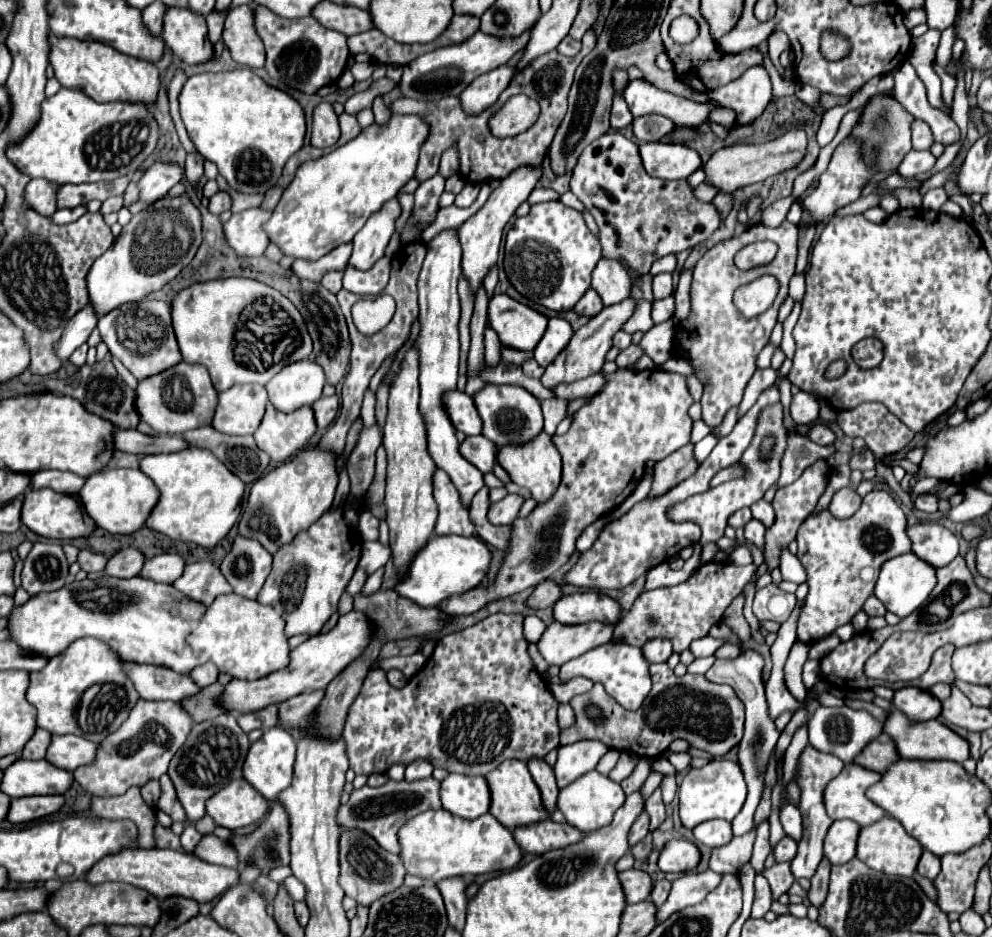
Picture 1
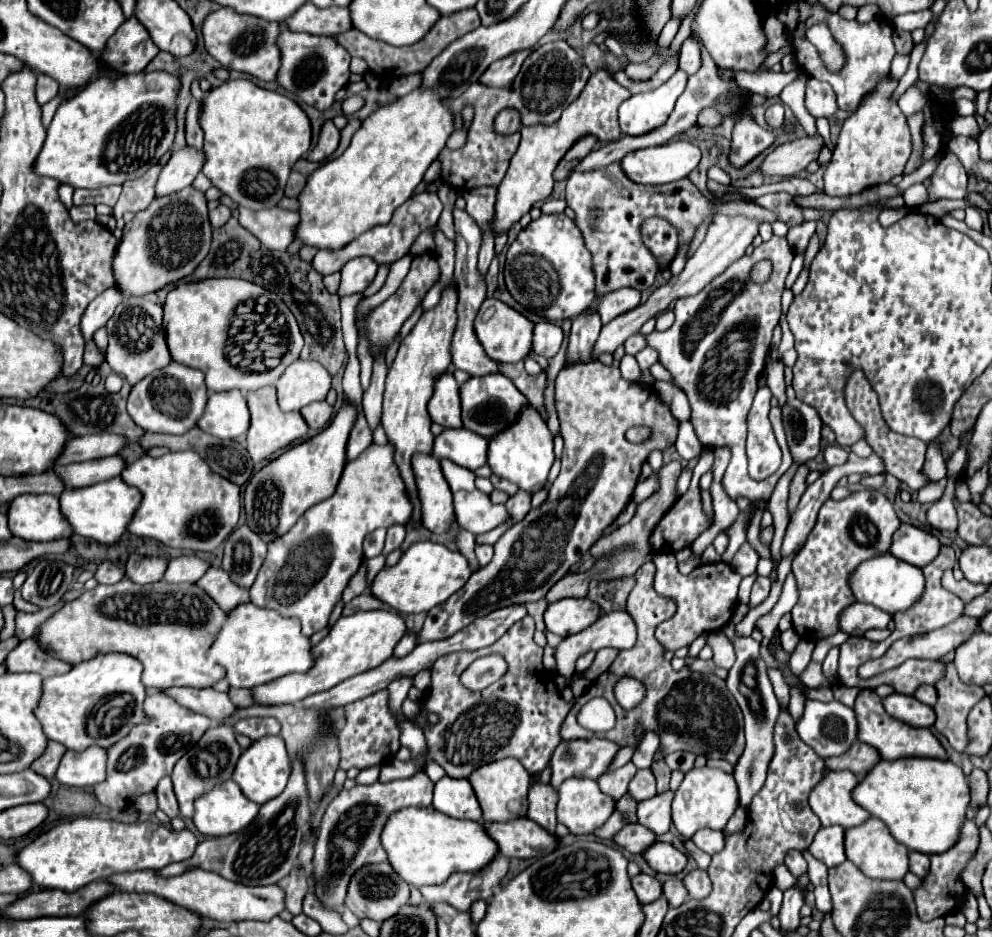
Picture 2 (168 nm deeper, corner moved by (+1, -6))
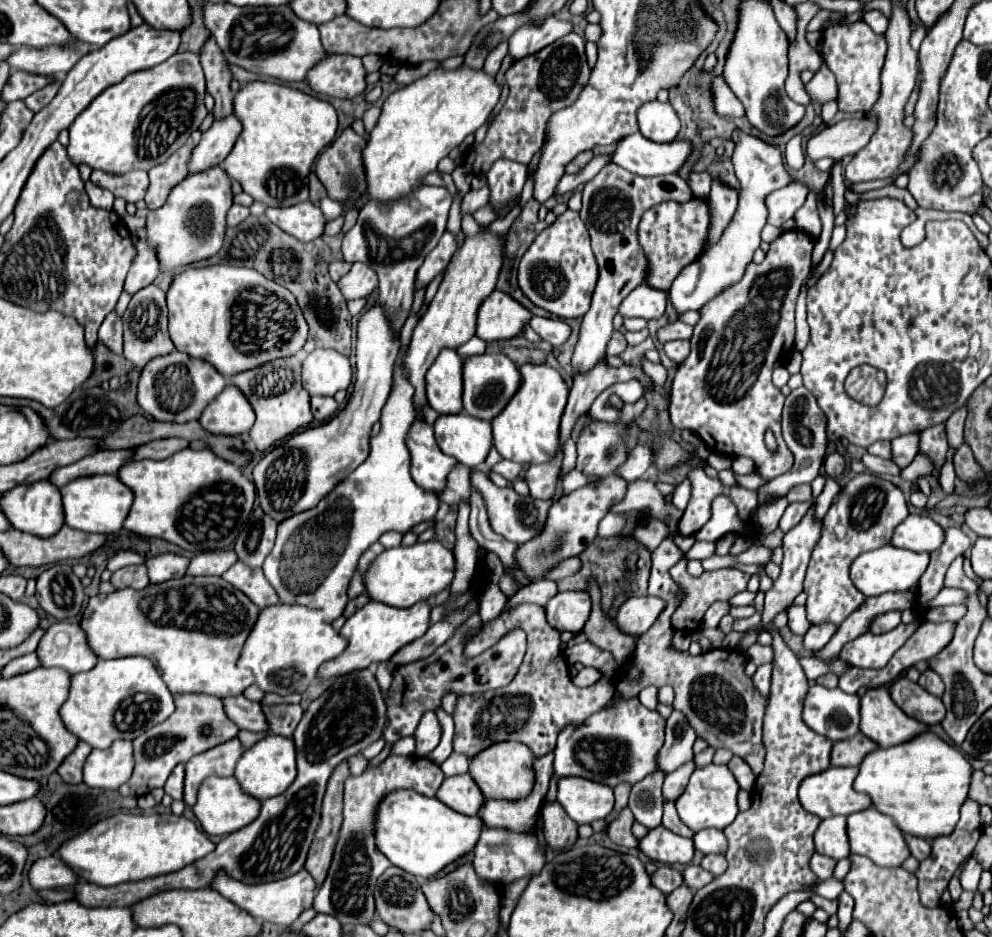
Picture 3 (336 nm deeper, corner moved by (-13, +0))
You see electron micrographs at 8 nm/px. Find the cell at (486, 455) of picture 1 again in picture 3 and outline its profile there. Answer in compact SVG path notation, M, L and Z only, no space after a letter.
M466 413L440 415L434 433L438 447L470 469L476 469L486 461L494 441L492 425Z

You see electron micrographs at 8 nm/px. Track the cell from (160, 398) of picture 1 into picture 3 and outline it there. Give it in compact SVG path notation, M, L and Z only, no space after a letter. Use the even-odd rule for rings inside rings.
M174 351L164 357L152 359L140 375L138 381L138 405L144 413L156 421L174 421L186 423L200 419L206 405L226 387L224 375L220 375L210 363L194 359L186 353ZM172 377L172 379L170 379Z

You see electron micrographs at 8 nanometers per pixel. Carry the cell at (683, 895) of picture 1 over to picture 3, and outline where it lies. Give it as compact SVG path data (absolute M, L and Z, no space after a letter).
M706 855L700 865L702 865L706 871L714 873L714 877L718 877L718 875L722 875L722 873L726 871L726 865L728 865L728 863L726 863L724 855Z

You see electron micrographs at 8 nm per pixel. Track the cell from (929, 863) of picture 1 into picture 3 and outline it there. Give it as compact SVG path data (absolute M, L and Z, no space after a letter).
M906 835L906 841L908 841L908 847L912 851L912 857L916 857L918 861L924 861L926 857L930 857L930 843L926 839Z

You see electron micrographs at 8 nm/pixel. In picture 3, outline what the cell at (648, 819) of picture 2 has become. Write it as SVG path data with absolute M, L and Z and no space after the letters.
M690 761L690 763L686 763L686 765L682 765L682 767L678 767L676 771L672 771L672 773L666 775L664 787L662 787L664 801L676 801L676 799L678 799L678 795L686 789L688 779L690 779L690 775L694 773L694 769L696 769L696 767L694 767L694 761Z

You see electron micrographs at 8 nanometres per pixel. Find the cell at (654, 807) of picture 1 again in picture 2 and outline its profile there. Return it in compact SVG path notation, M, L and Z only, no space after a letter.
M620 829L612 837L612 841L618 847L622 847L622 849L626 849L630 853L642 853L644 849L650 847L650 843L654 839L656 839L656 835L652 835L652 831L624 831L624 829Z

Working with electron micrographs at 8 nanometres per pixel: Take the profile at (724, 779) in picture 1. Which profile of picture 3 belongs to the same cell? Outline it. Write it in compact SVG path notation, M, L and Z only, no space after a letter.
M710 763L704 769L696 769L692 773L686 791L676 801L678 815L692 831L700 831L706 827L726 829L734 821L734 817L738 815L738 803L736 803L738 791L740 791L740 787L734 779L732 771L728 769L728 765Z

